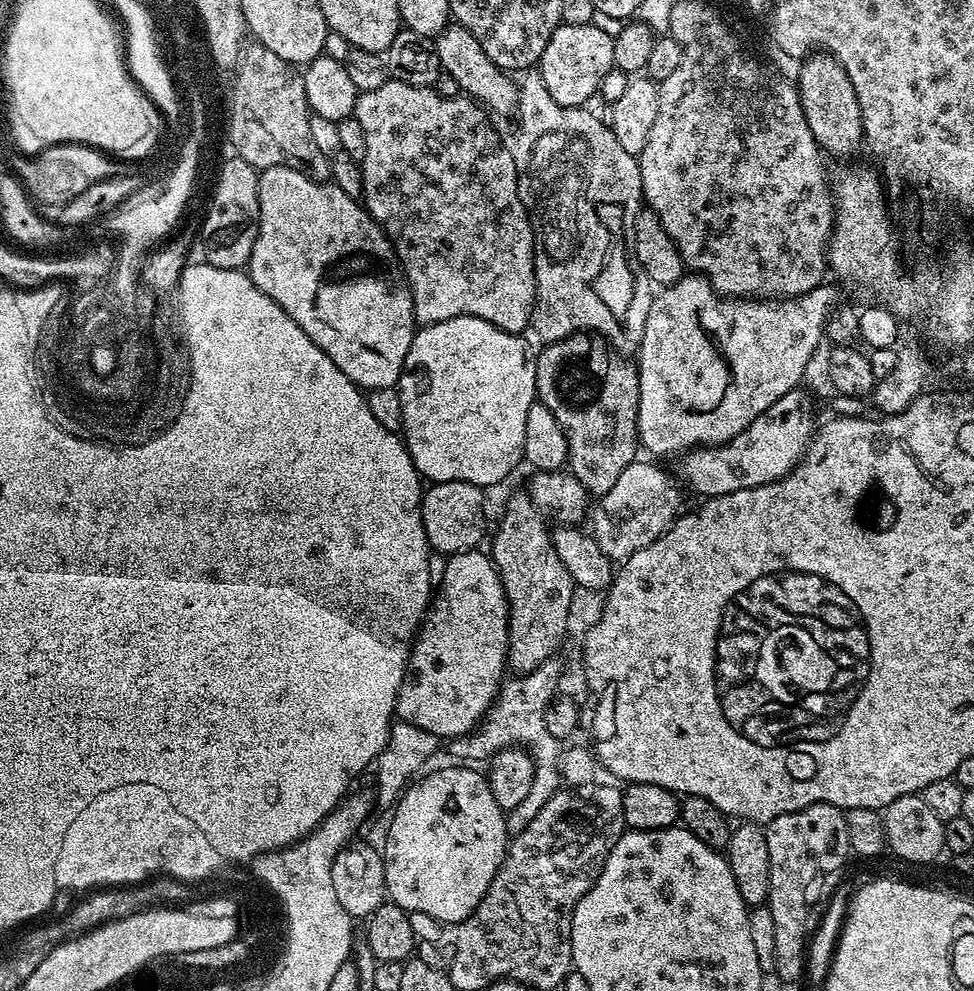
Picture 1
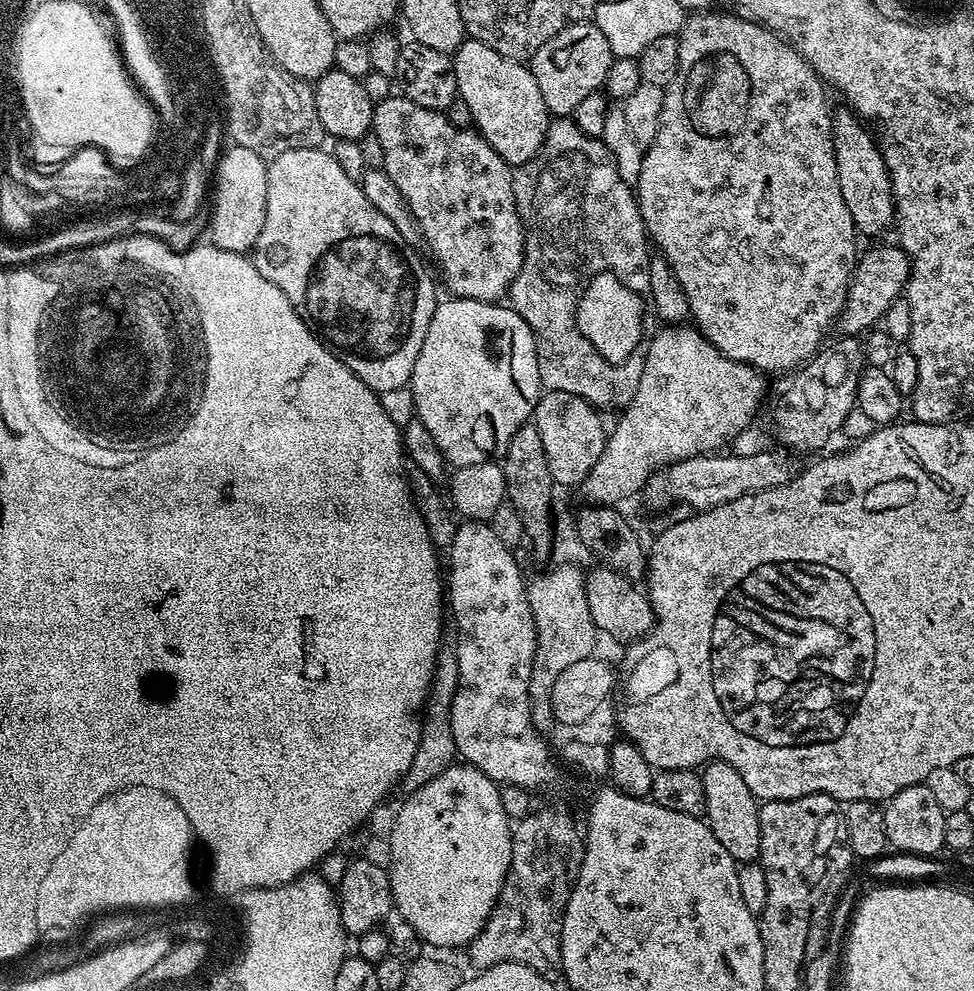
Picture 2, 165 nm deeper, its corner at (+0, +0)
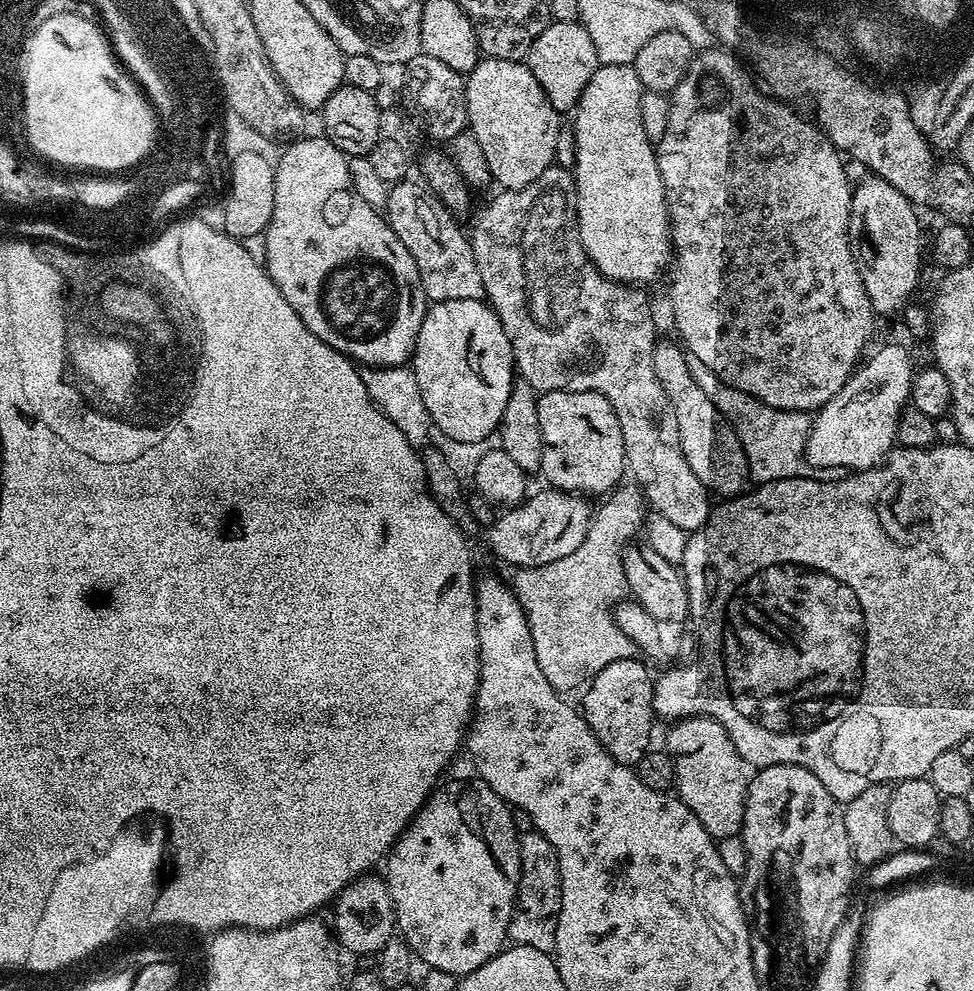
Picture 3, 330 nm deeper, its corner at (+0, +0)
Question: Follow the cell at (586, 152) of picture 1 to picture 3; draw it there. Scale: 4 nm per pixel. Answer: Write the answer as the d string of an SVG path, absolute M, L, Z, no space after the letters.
M553 166L542 170L530 186L521 188L506 188L497 191L497 196L481 210L476 222L470 227L470 239L474 250L474 262L478 262L478 271L482 274L482 286L487 303L498 314L502 326L506 330L506 338L510 338L510 346L514 354L514 362L519 379L525 380L538 394L553 392L554 390L566 390L567 392L597 392L614 406L614 414L618 418L618 426L622 426L622 442L624 443L624 458L627 471L631 479L635 481L645 501L650 505L651 511L674 522L677 530L684 534L697 532L703 524L710 519L710 493L708 489L698 482L694 470L682 458L682 446L678 442L678 418L674 418L674 406L670 406L670 398L662 390L658 378L654 378L654 346L658 339L656 323L652 317L652 306L647 291L631 284L619 284L617 280L608 280L592 264L592 260L584 252L580 245L580 235L576 229L576 177L559 166Z

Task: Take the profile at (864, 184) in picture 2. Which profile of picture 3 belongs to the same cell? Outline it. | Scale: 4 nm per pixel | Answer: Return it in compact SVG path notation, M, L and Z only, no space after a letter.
M865 175L865 180L852 189L852 213L848 235L852 237L852 256L856 260L858 270L862 274L862 282L866 286L866 294L872 303L873 313L888 316L891 312L903 313L908 307L916 287L920 284L920 255L924 252L924 240L920 237L920 220L916 205L912 204L890 182L881 176Z

